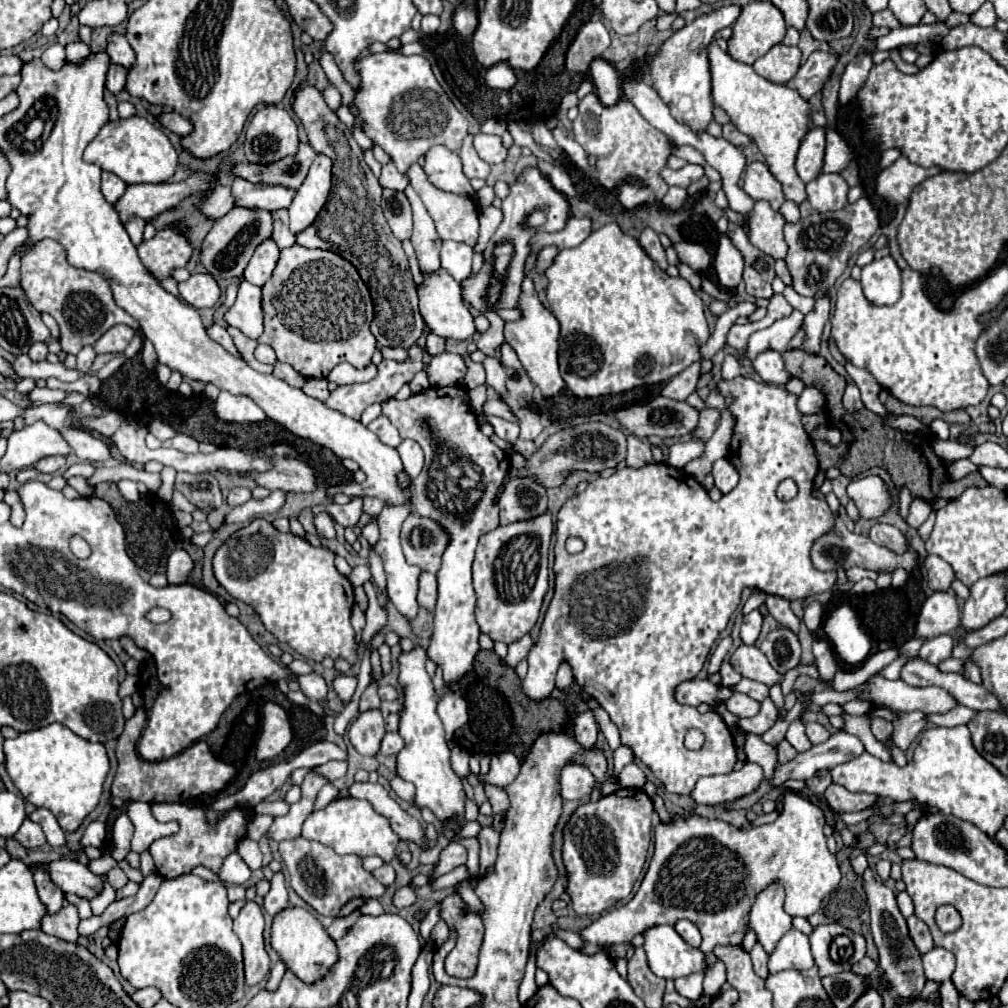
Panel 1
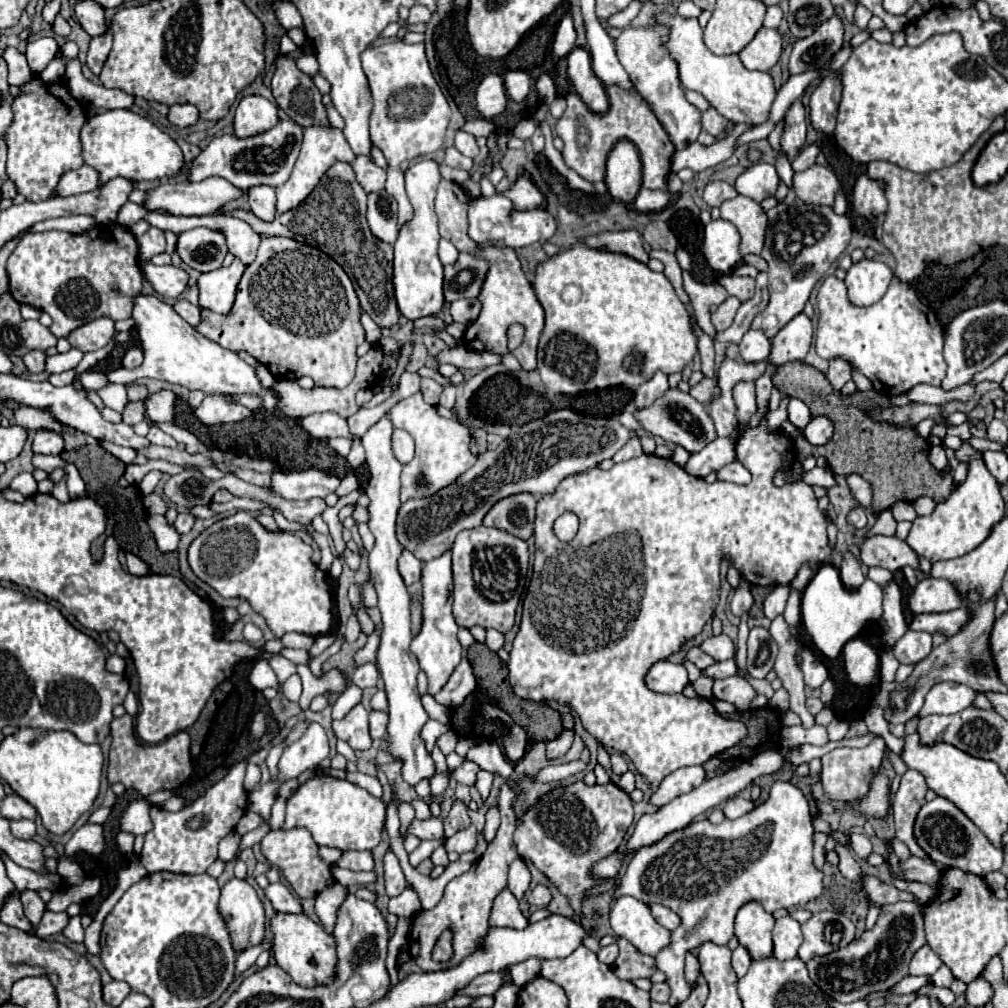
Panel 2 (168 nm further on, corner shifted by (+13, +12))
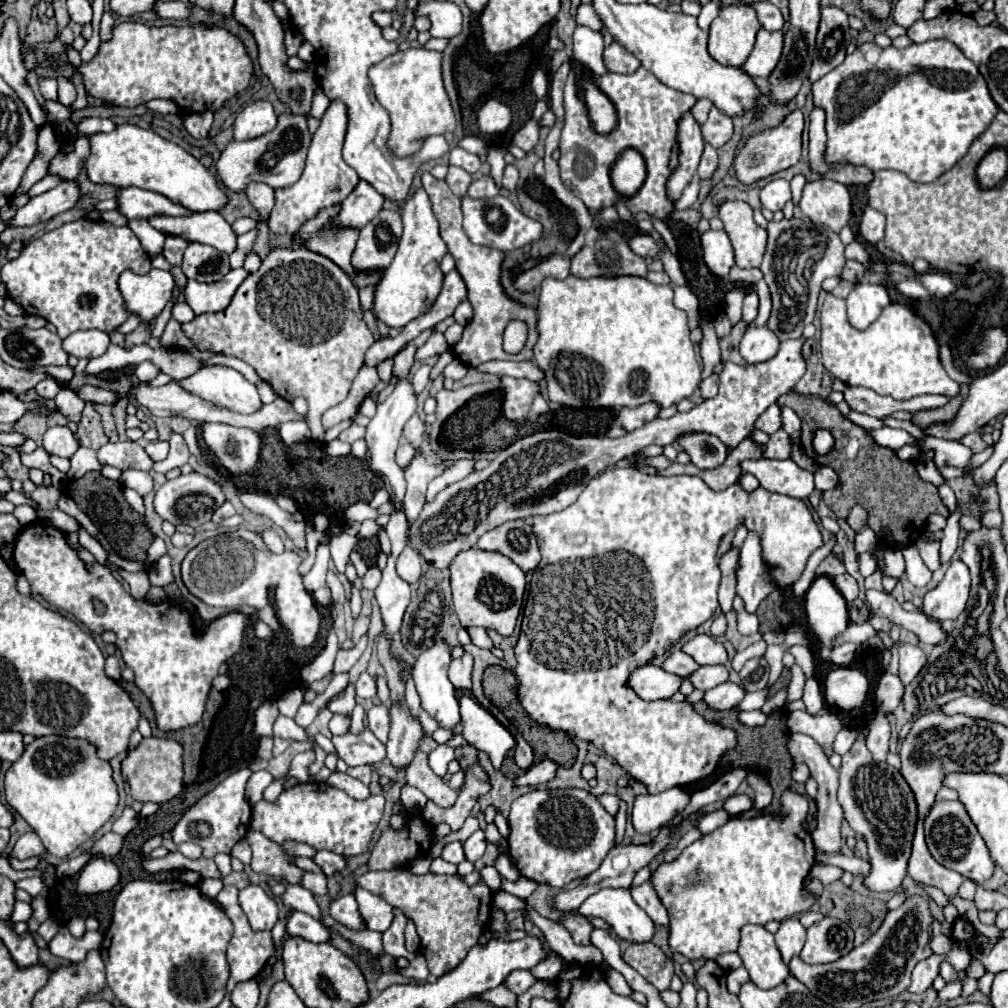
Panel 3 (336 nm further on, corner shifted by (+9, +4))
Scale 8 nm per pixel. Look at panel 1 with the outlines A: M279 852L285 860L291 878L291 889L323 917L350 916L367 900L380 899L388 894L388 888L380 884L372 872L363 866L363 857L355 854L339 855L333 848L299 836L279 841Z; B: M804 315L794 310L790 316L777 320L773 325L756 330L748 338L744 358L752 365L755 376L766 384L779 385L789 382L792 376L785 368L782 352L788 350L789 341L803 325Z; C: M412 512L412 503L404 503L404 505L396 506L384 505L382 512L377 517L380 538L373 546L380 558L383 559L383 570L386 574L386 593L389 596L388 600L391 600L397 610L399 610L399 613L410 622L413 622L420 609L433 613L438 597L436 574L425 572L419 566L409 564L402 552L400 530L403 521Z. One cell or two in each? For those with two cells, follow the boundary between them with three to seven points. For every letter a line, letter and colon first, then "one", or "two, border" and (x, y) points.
A: one
B: two, border (781, 353), (774, 349), (766, 349), (749, 362)
C: two, border (424, 571), (418, 578), (415, 599), (420, 608)

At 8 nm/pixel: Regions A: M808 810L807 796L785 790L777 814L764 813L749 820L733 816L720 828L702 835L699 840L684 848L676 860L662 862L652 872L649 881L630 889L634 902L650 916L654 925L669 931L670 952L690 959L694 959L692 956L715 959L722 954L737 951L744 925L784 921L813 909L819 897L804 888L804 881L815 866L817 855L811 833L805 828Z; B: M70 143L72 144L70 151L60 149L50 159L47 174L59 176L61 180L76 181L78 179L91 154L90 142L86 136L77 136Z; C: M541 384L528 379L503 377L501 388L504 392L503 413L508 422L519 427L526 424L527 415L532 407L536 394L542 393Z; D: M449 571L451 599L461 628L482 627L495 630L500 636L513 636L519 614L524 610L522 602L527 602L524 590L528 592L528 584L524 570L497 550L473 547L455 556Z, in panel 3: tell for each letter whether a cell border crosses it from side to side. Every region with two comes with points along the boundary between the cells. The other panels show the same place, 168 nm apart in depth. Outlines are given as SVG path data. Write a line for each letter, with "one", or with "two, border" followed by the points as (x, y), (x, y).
A: two, border (649, 881), (659, 901), (667, 911), (669, 930)
B: one
C: one
D: one

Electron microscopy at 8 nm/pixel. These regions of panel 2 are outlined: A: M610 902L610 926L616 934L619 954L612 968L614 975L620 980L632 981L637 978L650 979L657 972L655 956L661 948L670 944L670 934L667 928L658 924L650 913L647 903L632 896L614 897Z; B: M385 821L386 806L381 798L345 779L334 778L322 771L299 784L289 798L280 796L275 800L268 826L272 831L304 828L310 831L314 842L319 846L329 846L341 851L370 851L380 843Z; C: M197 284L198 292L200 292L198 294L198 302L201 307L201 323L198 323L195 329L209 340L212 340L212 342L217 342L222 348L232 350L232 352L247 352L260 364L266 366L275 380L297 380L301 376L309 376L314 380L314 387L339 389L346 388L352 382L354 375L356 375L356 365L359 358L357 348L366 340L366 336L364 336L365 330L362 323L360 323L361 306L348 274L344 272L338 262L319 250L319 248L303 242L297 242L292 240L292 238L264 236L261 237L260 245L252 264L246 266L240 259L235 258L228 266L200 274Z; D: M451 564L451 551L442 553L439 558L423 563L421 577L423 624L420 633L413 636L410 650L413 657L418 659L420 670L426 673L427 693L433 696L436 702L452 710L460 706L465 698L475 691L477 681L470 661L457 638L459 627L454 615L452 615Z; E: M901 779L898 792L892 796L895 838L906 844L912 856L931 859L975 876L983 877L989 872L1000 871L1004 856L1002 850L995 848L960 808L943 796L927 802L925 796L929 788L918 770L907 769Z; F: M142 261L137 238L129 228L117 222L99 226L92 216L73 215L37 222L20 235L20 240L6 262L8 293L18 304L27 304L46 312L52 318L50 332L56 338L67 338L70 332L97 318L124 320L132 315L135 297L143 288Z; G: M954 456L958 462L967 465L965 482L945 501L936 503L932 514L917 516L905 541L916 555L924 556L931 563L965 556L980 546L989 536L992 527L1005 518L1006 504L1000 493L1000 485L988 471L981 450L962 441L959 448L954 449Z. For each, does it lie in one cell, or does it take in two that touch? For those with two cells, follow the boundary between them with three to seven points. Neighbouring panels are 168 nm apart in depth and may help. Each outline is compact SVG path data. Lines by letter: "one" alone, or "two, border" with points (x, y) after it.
A: two, border (616, 938), (618, 936), (624, 937), (638, 950), (654, 957)
B: two, border (287, 798), (285, 800), (281, 829)
C: two, border (246, 266), (236, 286), (231, 308), (226, 313), (216, 312), (206, 307), (201, 308)
D: two, border (464, 653), (443, 686), (434, 696)
E: two, border (926, 801), (917, 812), (913, 833), (917, 843), (929, 858)
F: two, border (96, 224), (79, 233), (57, 229), (27, 232)
G: one

